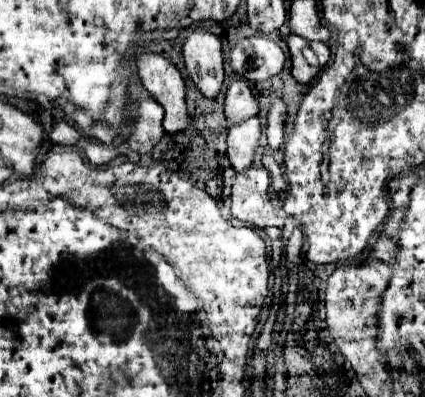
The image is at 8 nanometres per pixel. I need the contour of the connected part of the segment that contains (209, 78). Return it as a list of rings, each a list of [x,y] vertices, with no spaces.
[[[193,29],[183,43],[185,67],[205,97],[217,97],[223,85],[223,53],[217,35],[207,29]]]

